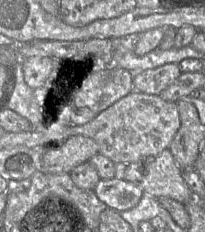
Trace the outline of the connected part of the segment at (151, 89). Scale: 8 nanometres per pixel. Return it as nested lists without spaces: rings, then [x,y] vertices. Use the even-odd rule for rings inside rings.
[[[169,63],[154,69],[144,70],[133,74],[134,91],[159,95],[171,85],[181,74],[177,63]]]

